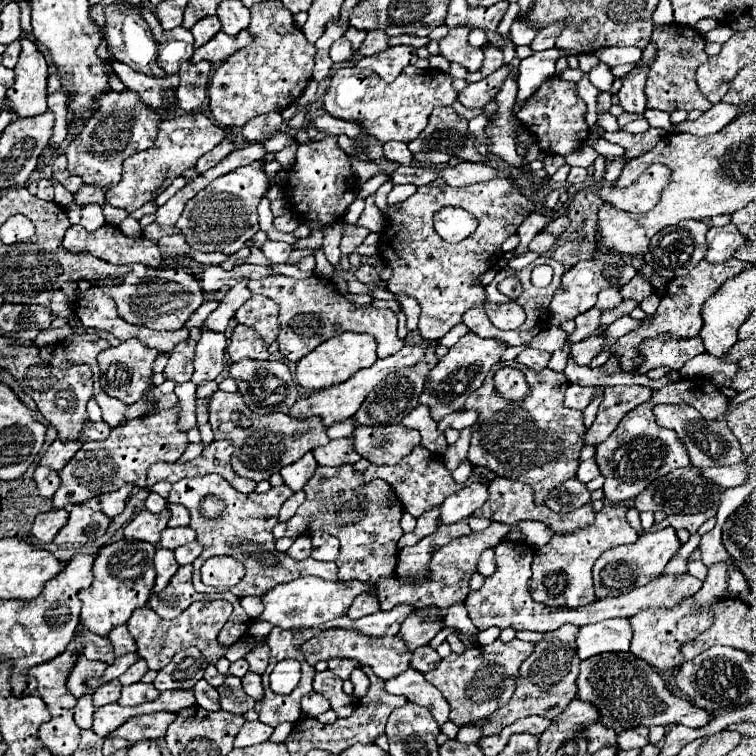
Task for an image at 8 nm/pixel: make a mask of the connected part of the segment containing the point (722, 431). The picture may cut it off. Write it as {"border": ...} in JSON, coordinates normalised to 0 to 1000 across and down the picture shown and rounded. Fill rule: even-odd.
{"border":[[[896,534],[896,537],[866,537],[866,550],[869,550],[869,561],[888,566],[896,571],[896,579],[906,587],[909,601],[914,606],[914,614],[922,619],[938,619],[938,616],[959,616],[959,614],[975,614],[983,611],[985,603],[980,601],[980,587],[978,582],[970,577],[970,571],[959,563],[959,550],[948,553],[948,556],[930,556],[930,550],[906,534]]]}

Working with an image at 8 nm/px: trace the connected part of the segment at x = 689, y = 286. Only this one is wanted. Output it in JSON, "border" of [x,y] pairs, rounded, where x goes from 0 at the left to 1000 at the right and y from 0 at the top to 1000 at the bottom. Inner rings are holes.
{"border":[[[927,344],[909,365],[901,368],[890,368],[882,378],[882,386],[874,394],[874,402],[869,407],[869,413],[864,418],[856,418],[845,434],[829,439],[827,444],[821,444],[811,458],[808,458],[808,471],[819,471],[821,476],[821,492],[835,492],[845,479],[848,479],[848,468],[843,466],[843,460],[848,458],[848,450],[858,450],[864,444],[890,444],[890,447],[919,447],[925,444],[927,437],[927,405],[933,399],[933,392],[940,392],[959,370],[975,365],[978,360],[983,360],[991,349],[980,347],[980,344],[959,344],[954,349],[940,349],[935,344]]]}

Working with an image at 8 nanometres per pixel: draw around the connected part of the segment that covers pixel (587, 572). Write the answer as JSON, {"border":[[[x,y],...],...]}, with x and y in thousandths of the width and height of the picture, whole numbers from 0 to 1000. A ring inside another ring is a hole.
{"border":[[[800,667],[795,677],[787,680],[787,693],[750,709],[731,709],[726,720],[713,725],[708,730],[702,754],[705,762],[700,767],[700,783],[708,796],[724,799],[724,802],[774,802],[787,794],[784,786],[784,762],[782,751],[787,741],[806,725],[813,725],[819,720],[843,717],[845,706],[835,698],[835,693],[827,685],[829,672],[821,667]]]}

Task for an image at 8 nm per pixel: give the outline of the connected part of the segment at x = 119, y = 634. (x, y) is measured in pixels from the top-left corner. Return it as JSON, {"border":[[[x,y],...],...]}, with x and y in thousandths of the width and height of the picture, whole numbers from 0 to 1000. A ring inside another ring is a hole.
{"border":[[[155,828],[147,839],[144,839],[144,847],[152,857],[152,868],[163,868],[163,865],[171,865],[171,862],[181,862],[181,852],[176,847],[176,841],[171,839],[168,828]]]}

